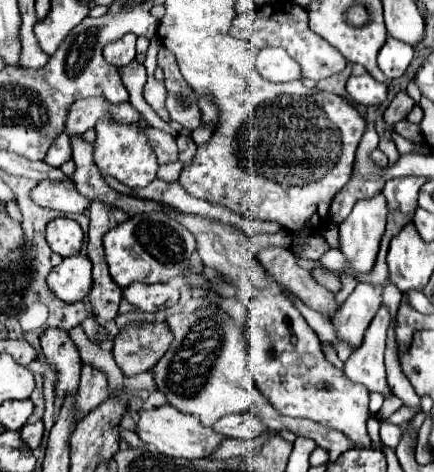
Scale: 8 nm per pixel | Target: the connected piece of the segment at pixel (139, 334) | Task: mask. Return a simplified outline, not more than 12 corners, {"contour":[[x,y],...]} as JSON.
{"contour":[[167,323],[131,325],[113,343],[125,377],[151,371],[171,345]]}

